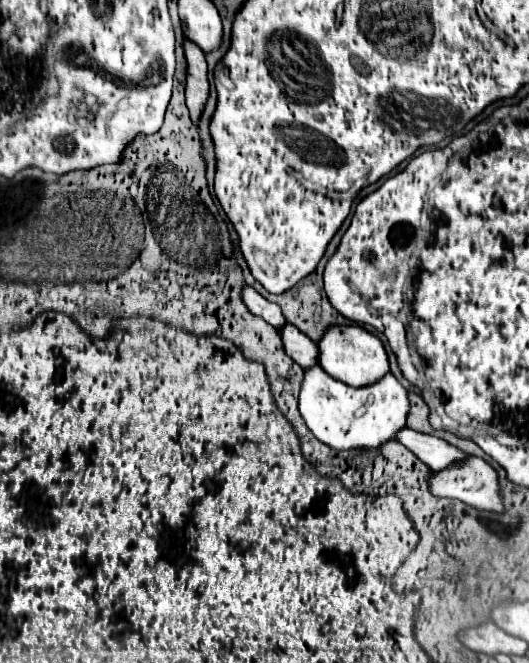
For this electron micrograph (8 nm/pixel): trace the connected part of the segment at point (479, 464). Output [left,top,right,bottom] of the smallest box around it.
[430,457,504,513]

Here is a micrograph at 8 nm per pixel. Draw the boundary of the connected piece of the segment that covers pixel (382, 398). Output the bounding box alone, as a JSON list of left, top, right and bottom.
[298,365,408,451]

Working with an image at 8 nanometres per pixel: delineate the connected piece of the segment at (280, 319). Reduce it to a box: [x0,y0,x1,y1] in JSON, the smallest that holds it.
[242,287,288,329]

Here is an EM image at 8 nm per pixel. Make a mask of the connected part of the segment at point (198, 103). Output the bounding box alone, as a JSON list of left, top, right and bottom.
[184,41,210,123]

